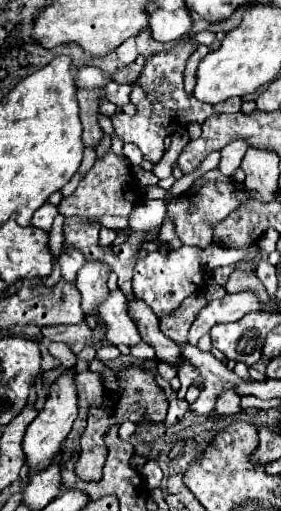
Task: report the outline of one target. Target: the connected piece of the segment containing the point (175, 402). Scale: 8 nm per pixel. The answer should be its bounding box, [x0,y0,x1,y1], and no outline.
[165,396,189,426]

